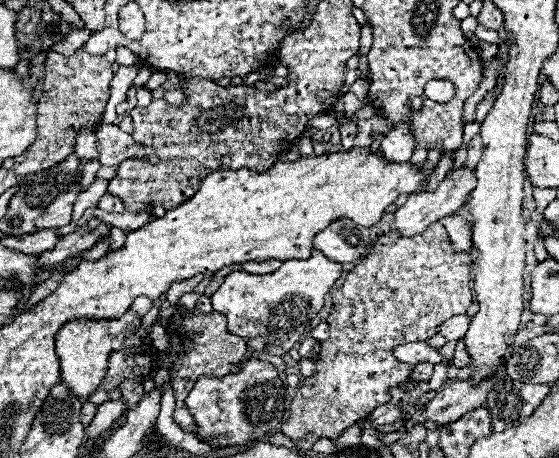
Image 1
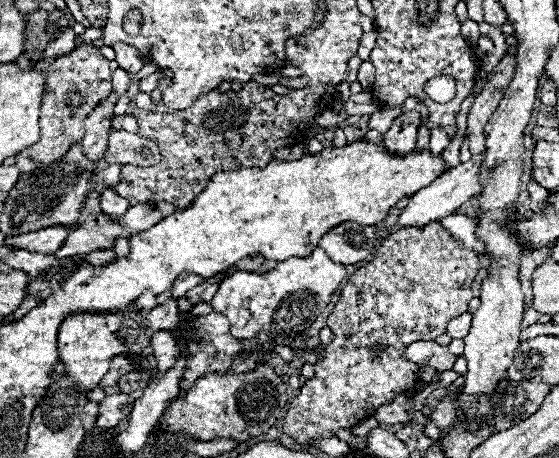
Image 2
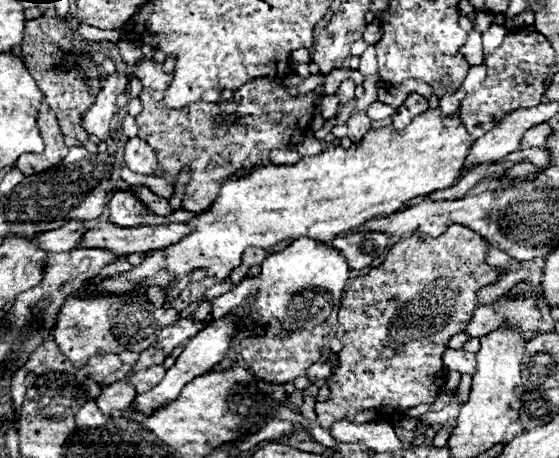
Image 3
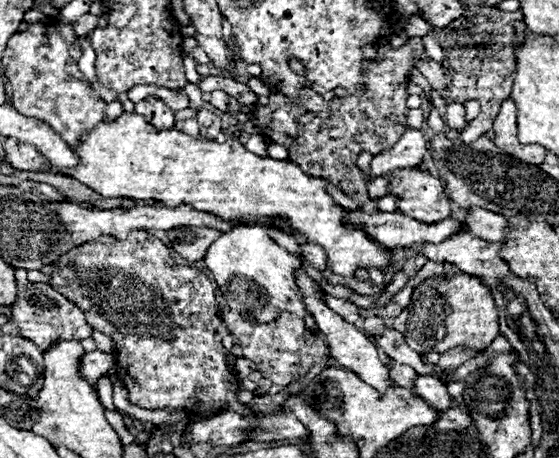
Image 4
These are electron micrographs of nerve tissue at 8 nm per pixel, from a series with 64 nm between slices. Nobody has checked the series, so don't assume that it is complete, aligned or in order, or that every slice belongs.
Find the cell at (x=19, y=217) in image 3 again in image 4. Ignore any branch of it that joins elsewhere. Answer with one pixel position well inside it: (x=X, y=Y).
(x=479, y=176)

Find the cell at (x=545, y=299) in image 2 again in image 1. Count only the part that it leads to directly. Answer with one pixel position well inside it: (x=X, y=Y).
(x=556, y=291)

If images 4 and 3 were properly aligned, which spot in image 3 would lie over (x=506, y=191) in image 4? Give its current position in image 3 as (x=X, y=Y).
(x=57, y=202)

